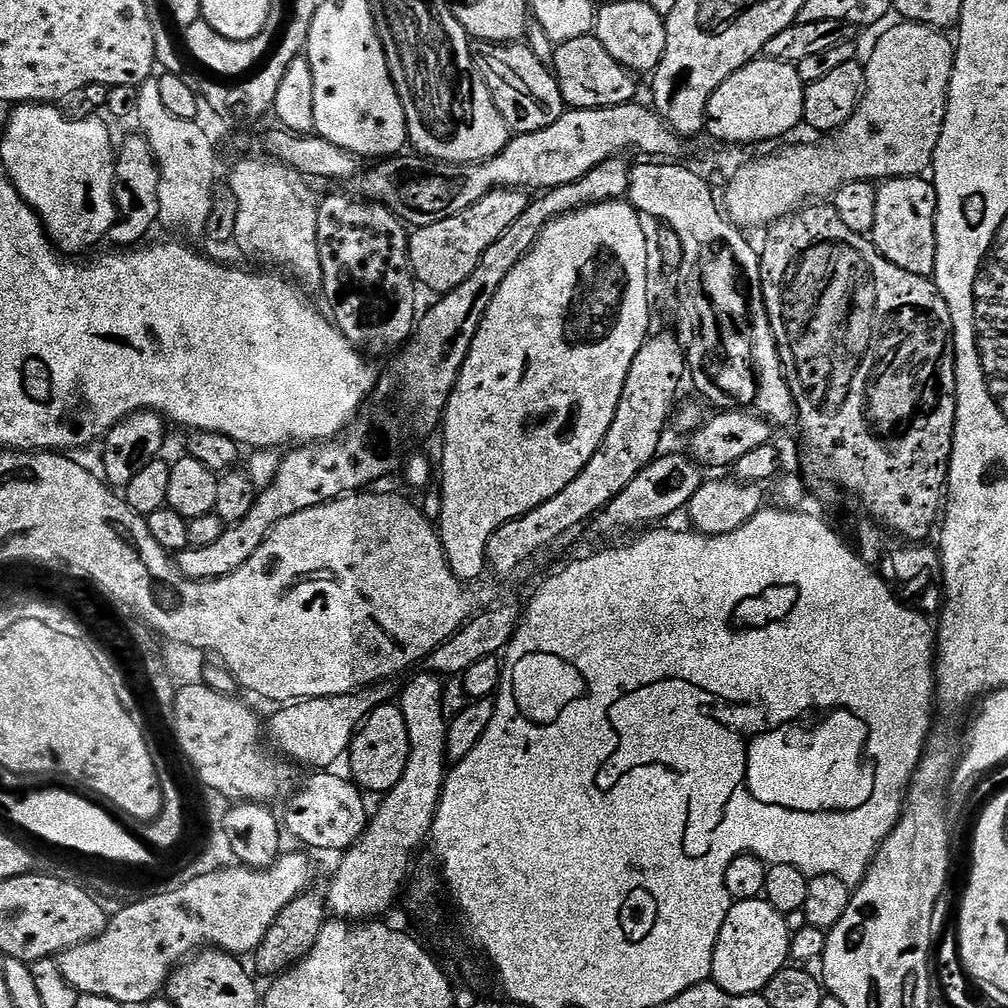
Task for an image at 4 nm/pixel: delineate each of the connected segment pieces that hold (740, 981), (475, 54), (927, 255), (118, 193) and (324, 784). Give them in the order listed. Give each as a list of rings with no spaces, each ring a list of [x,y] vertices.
[[[763,898],[737,900],[726,914],[726,922],[722,922],[722,930],[714,946],[711,983],[731,996],[755,996],[763,993],[766,982],[770,982],[770,978],[774,978],[774,974],[778,974],[778,970],[789,963],[791,946],[792,938],[786,930],[784,913],[774,910],[774,906],[770,906]]]
[[[477,40],[471,45],[472,67],[475,75],[488,88],[498,114],[506,122],[509,133],[542,130],[554,122],[566,110],[566,105],[556,77],[549,67],[538,59],[524,42],[489,44],[487,40]]]
[[[902,176],[899,180],[885,180],[876,188],[874,222],[870,229],[870,243],[891,264],[910,274],[931,277],[936,257],[936,190],[931,179]]]
[[[141,134],[128,136],[124,141],[119,141],[118,151],[114,156],[115,179],[112,182],[113,202],[116,204],[117,214],[119,219],[116,224],[107,232],[107,239],[113,240],[113,245],[116,246],[136,246],[141,243],[140,236],[144,236],[151,230],[152,226],[157,223],[158,216],[158,180],[159,170],[156,165],[156,160],[152,155],[150,145],[147,138]]]
[[[316,770],[309,775],[312,777],[285,802],[282,828],[287,835],[289,832],[294,839],[301,840],[305,849],[343,854],[363,836],[368,827],[370,808],[364,805],[365,797],[351,779],[343,780],[334,773],[332,770]]]

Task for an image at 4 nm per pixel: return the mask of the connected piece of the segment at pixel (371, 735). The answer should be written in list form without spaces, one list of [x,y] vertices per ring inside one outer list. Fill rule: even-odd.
[[[385,702],[369,714],[368,719],[357,728],[355,736],[352,737],[352,747],[346,753],[346,761],[348,760],[349,766],[352,767],[351,779],[365,793],[387,794],[402,778],[409,750],[406,722],[399,707],[395,703]]]

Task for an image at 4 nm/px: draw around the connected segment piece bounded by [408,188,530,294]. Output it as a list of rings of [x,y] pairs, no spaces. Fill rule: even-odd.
[[[496,188],[478,202],[474,202],[474,206],[470,206],[442,222],[434,222],[430,226],[415,229],[408,238],[408,263],[412,265],[413,277],[419,283],[421,280],[430,291],[436,292],[435,294],[449,292],[450,289],[457,288],[459,284],[466,282],[469,274],[480,264],[484,251],[495,240],[502,238],[504,231],[527,210],[530,200],[529,197],[524,196],[527,195],[515,188]]]

